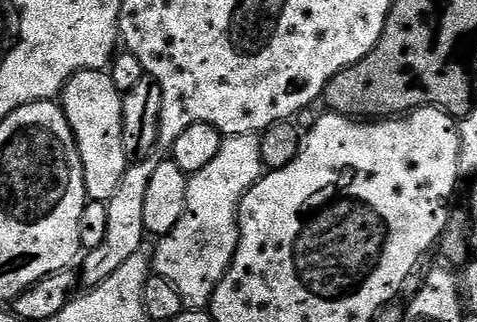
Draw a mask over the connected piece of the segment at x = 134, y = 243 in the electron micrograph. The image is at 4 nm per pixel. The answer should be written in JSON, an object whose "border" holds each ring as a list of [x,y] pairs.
{"border":[[[151,155],[127,164],[126,174],[120,179],[120,187],[116,187],[116,191],[106,202],[108,228],[104,234],[104,243],[89,250],[80,261],[80,281],[86,289],[94,289],[104,283],[104,279],[111,277],[126,260],[132,259],[132,255],[143,252],[142,240],[147,240],[148,237],[144,227],[144,198],[148,191],[148,179],[152,179],[158,163],[159,158]]]}

